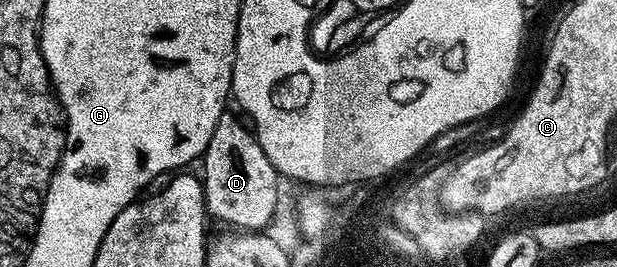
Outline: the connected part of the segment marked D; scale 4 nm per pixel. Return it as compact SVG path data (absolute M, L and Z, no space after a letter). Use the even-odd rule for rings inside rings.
M224 112L221 120L215 122L213 136L209 136L201 162L201 181L208 215L214 221L216 218L224 222L227 228L266 231L279 206L281 176L273 168L269 156L265 156L254 133L248 127L246 130L231 112Z

